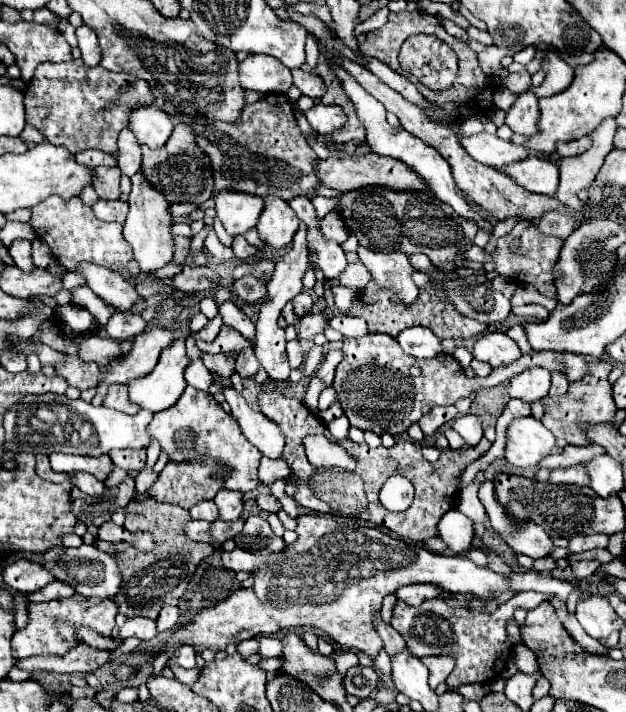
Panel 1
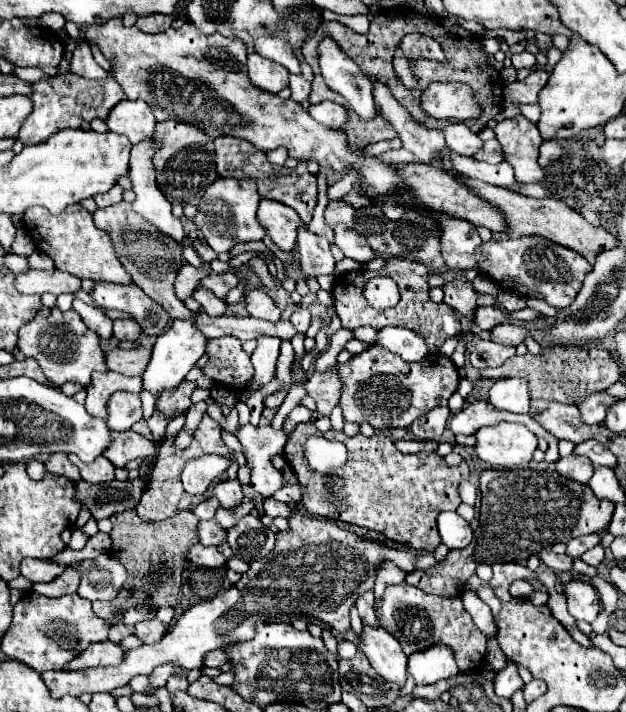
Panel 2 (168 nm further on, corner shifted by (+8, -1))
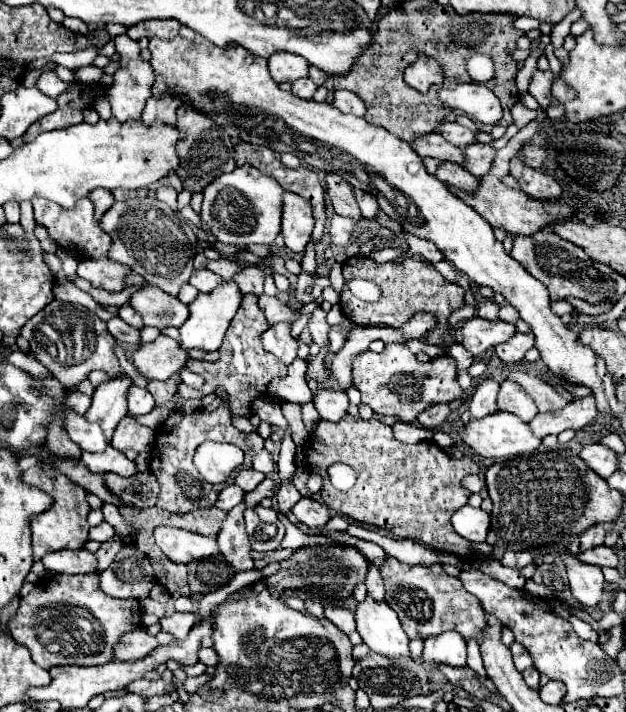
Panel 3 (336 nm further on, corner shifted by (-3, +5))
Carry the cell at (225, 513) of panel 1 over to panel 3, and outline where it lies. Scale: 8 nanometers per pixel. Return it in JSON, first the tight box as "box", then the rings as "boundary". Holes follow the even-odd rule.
{"box":[235,469,265,491],"boundary":[[[241,469],[235,477],[235,485],[241,487],[243,491],[253,491],[263,479],[265,479],[265,475],[255,469]]]}

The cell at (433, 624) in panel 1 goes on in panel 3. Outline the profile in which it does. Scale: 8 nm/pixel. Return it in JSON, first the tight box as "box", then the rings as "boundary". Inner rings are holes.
{"box":[381,557,487,641],"boundary":[[[393,557],[381,567],[381,575],[385,579],[385,601],[399,615],[399,621],[409,639],[427,639],[431,635],[439,635],[443,631],[457,631],[465,641],[477,639],[483,641],[487,621],[485,611],[475,595],[471,595],[457,577],[449,577],[441,565],[405,565]]]}

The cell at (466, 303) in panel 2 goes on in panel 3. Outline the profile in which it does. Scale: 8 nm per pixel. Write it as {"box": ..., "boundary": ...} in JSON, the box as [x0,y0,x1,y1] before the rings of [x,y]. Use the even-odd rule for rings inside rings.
{"box":[477,299,499,321],"boundary":[[[481,299],[479,305],[477,305],[477,315],[481,319],[489,319],[489,321],[497,321],[497,311],[499,311],[499,305],[491,299]]]}

